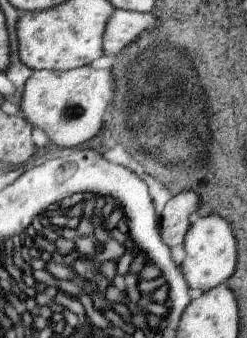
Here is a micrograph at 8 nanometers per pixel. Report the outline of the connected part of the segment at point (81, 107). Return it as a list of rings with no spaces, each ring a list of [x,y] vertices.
[[[87,65],[69,71],[34,70],[26,80],[22,96],[16,102],[18,114],[32,126],[42,128],[48,138],[61,147],[75,147],[94,138],[102,116],[112,102],[114,84],[110,69],[94,70]]]

